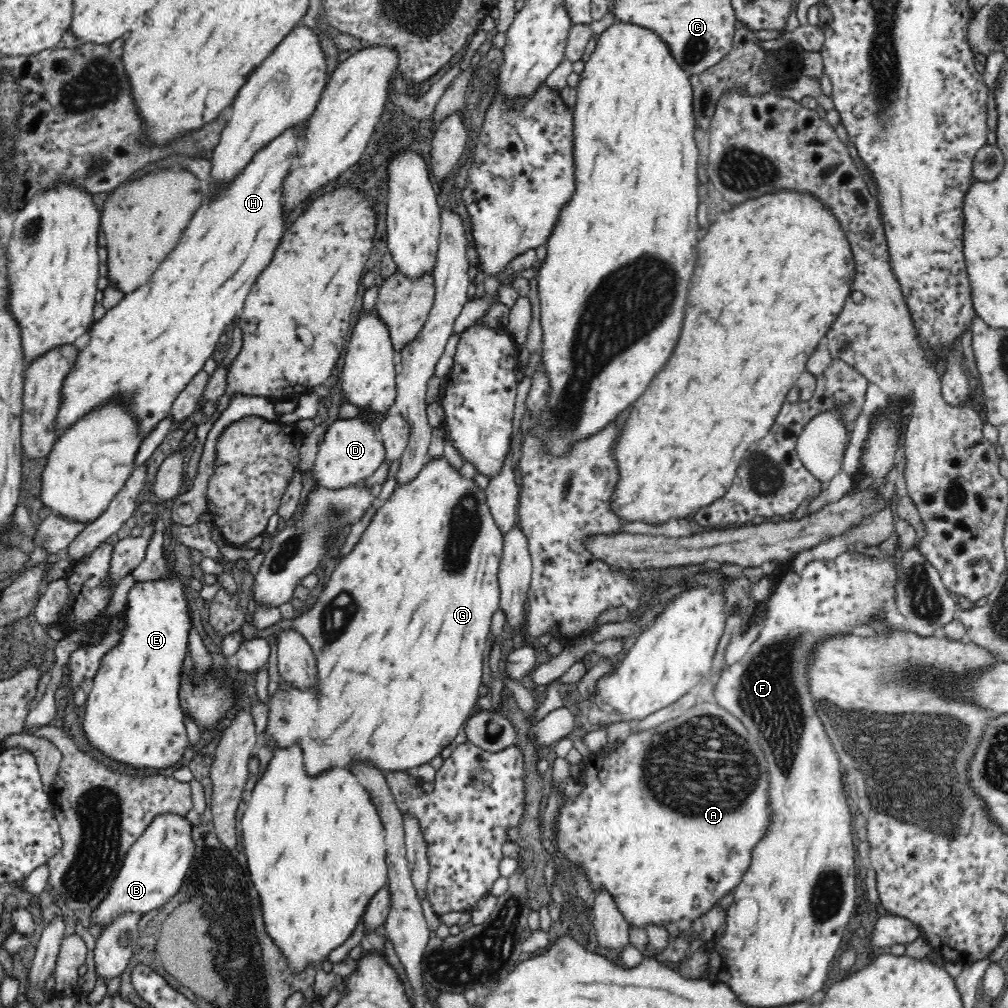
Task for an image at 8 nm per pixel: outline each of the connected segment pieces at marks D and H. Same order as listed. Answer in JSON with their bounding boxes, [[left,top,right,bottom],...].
[[310,418,384,490],[57,130,298,439]]

